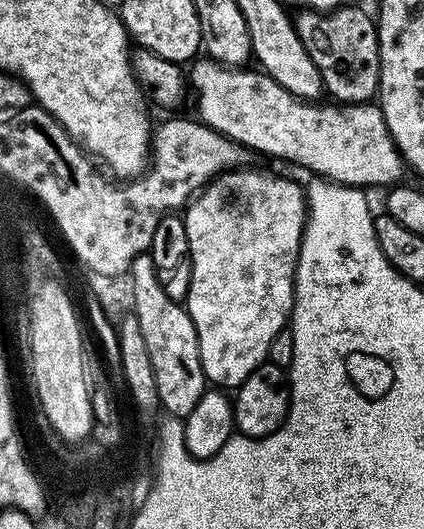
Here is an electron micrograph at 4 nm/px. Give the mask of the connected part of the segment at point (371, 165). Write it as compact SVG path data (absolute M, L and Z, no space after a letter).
M208 57L198 58L192 67L193 72L190 75L188 72L187 79L191 84L191 91L193 87L194 93L197 94L196 118L218 131L220 135L242 143L250 152L262 151L265 155L274 155L277 159L298 163L299 166L314 171L314 176L334 183L345 183L349 187L389 189L402 182L401 174L407 171L407 164L401 158L399 149L387 129L387 121L376 102L338 105L333 101L306 101L287 93L287 89L283 89L279 81L275 81L260 69L249 71L250 69L239 67L224 67Z

